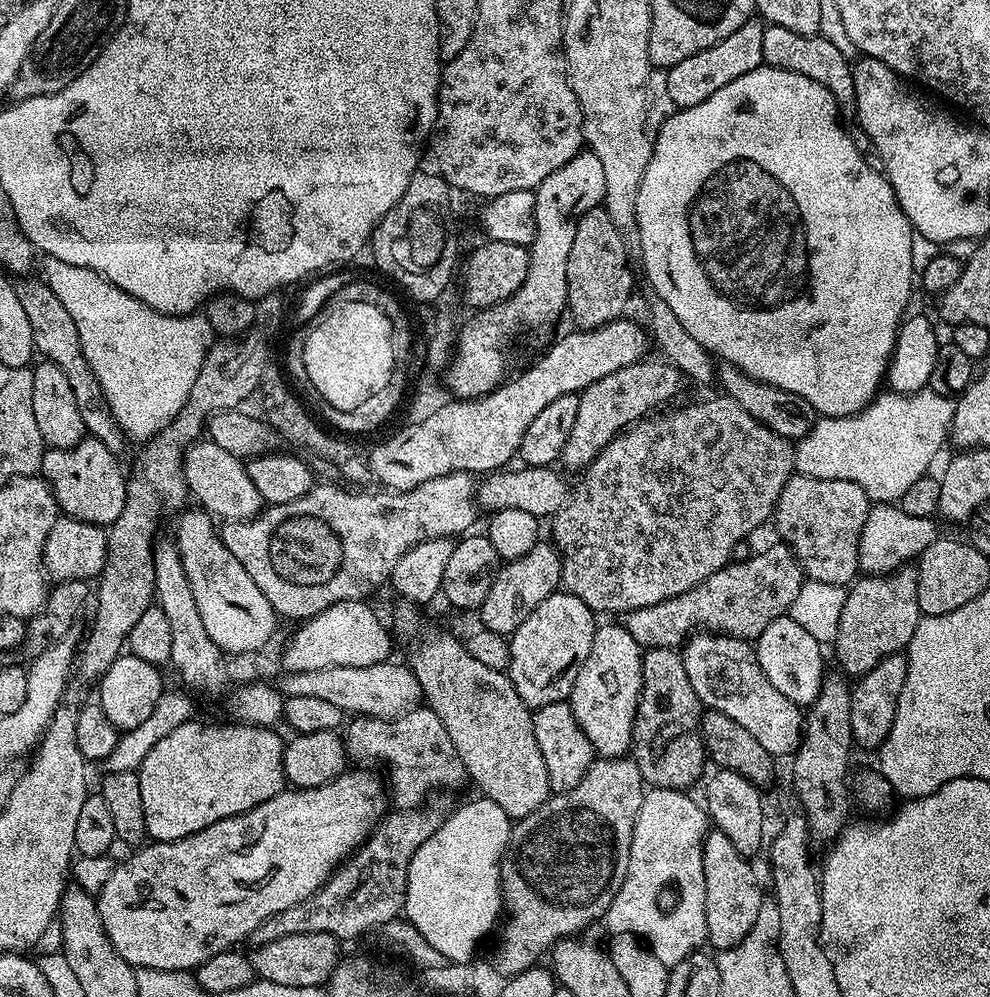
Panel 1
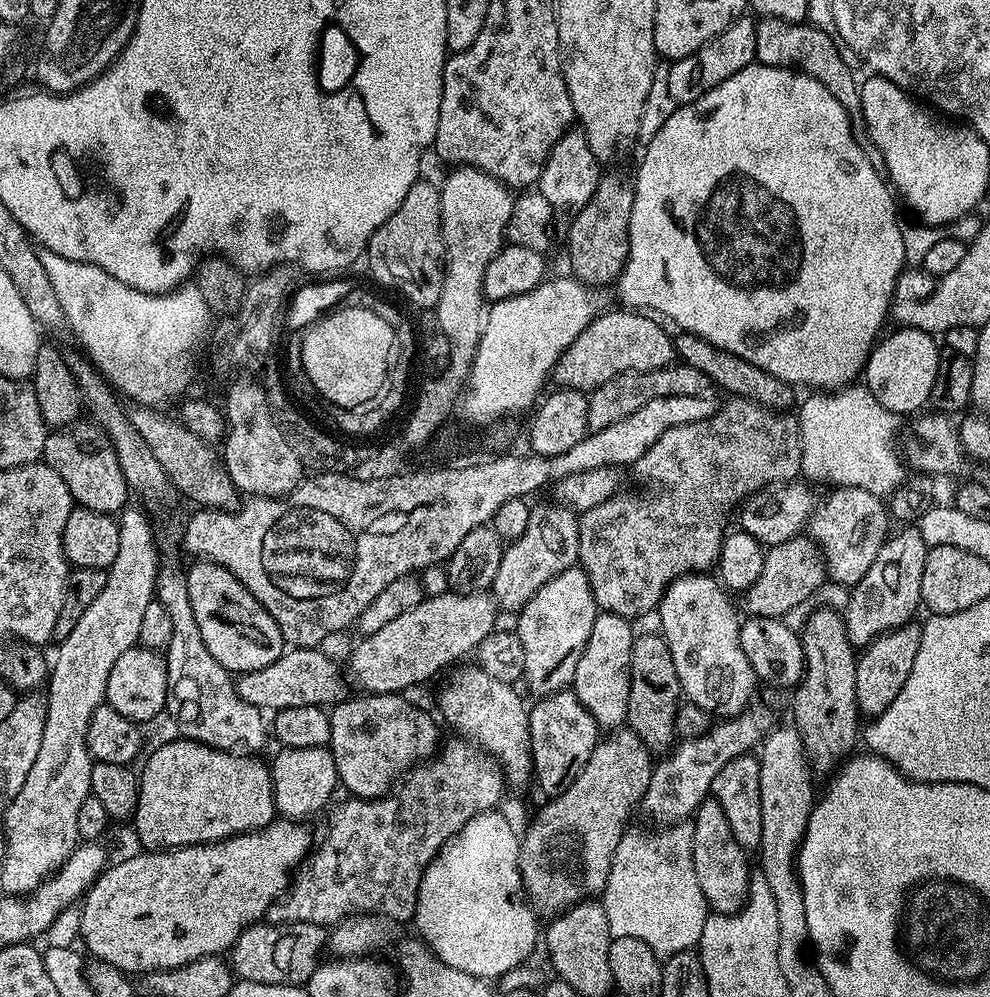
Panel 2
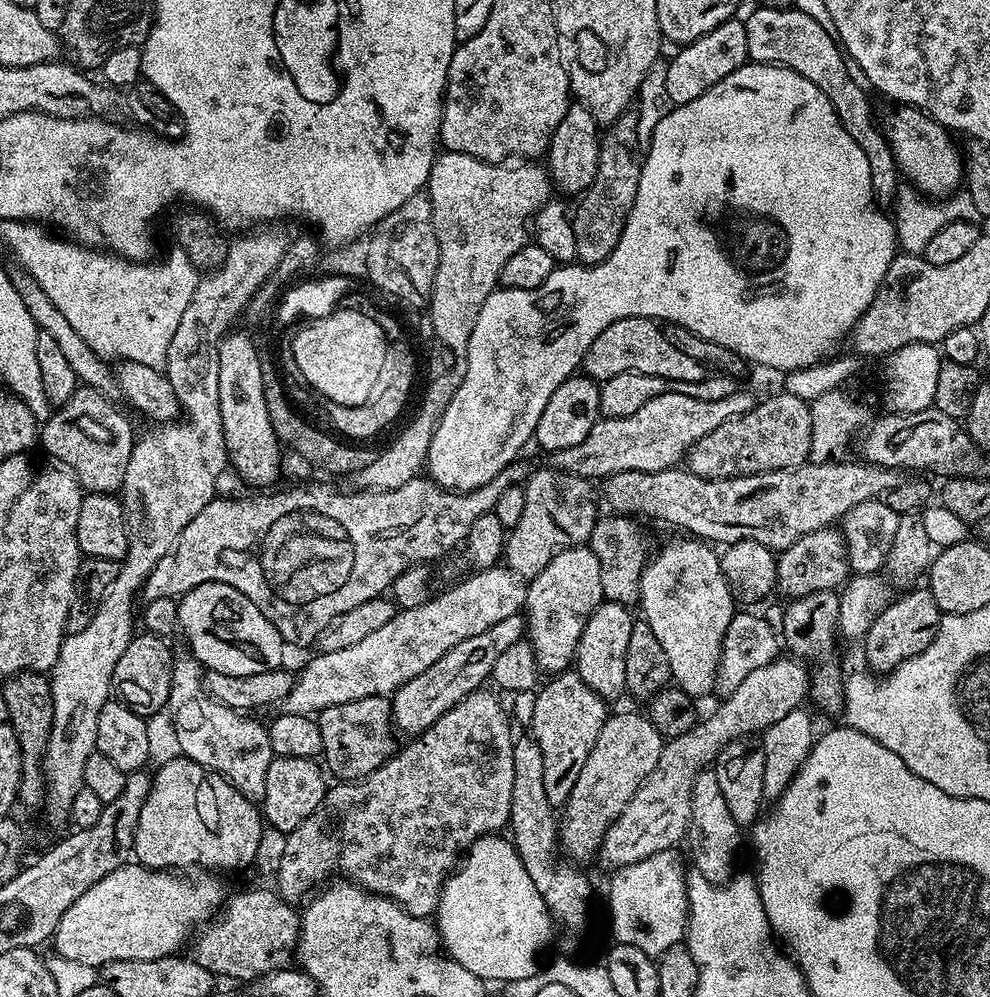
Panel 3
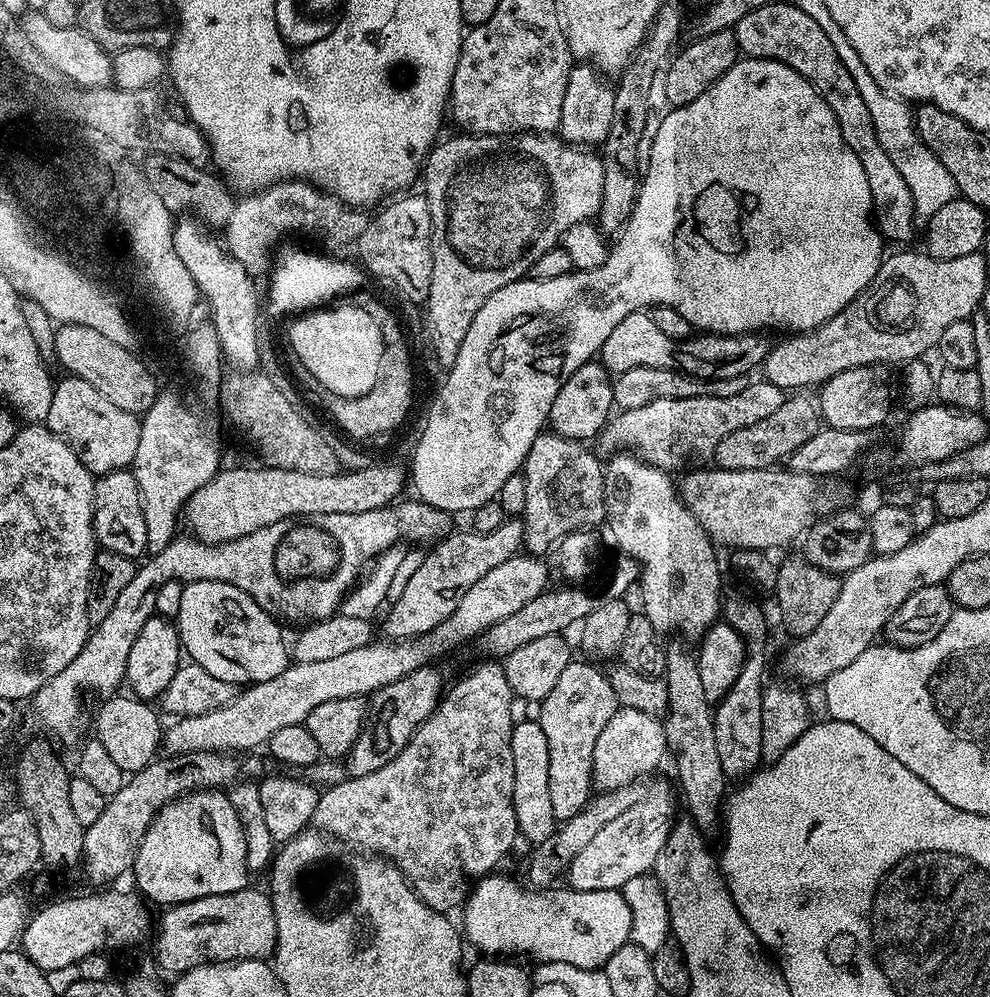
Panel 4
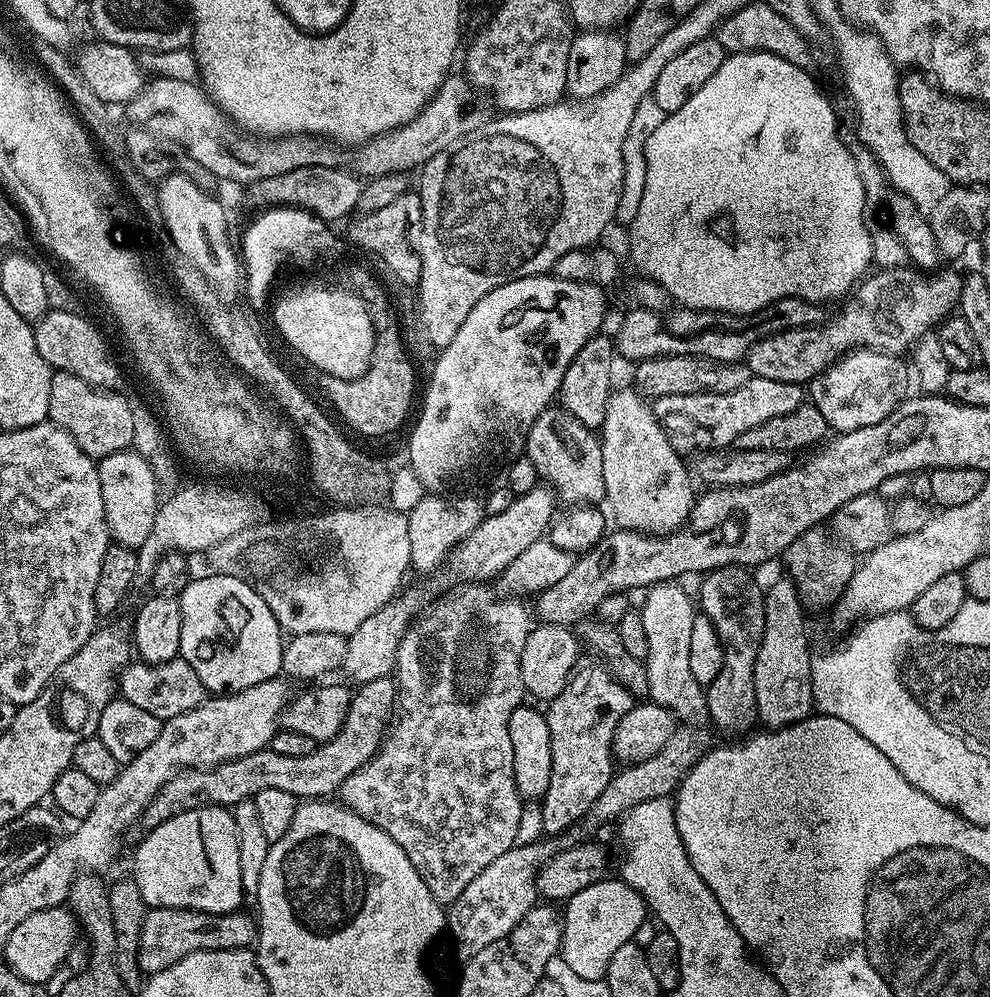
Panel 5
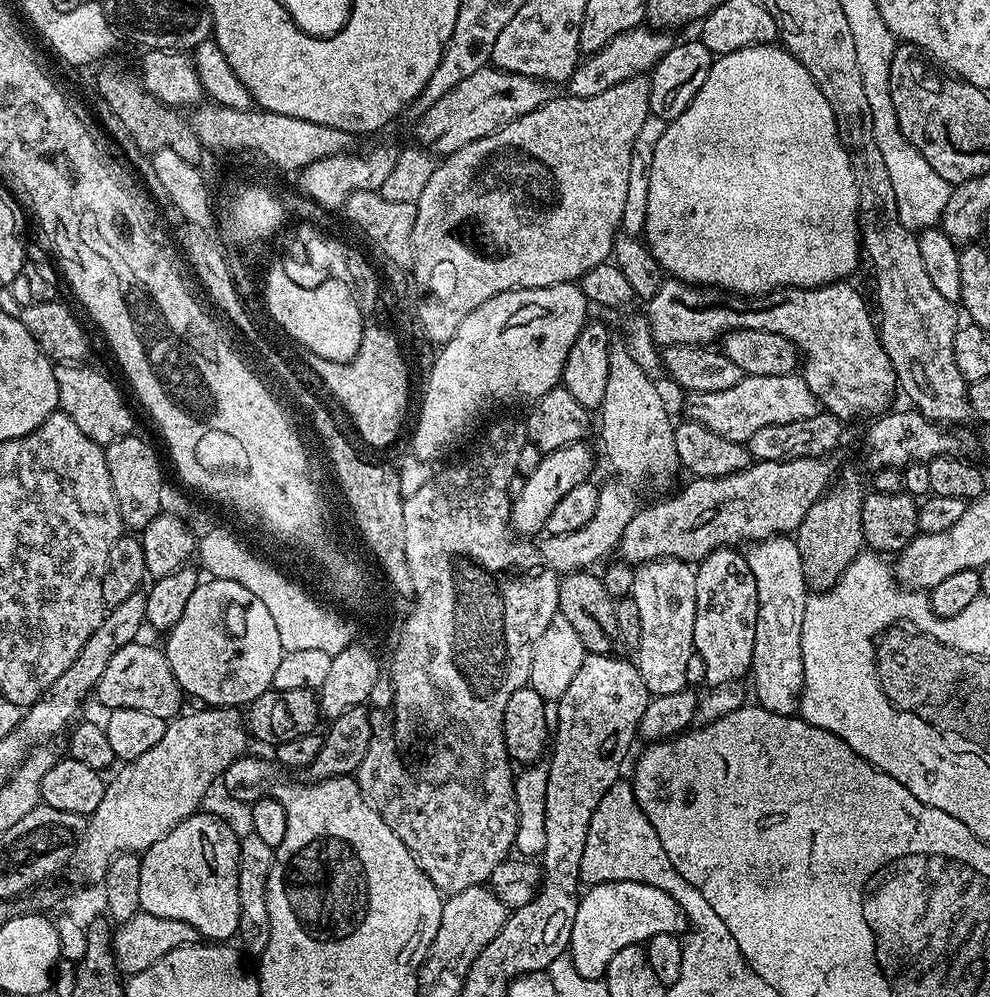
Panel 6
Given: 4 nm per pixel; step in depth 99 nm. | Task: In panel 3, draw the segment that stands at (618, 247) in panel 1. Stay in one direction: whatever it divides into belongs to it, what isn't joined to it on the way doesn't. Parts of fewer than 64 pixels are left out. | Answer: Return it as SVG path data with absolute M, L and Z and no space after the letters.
M636 110L623 112L613 124L607 125L603 129L600 137L600 149L598 150L598 170L594 174L594 182L579 197L580 205L574 208L572 212L574 242L578 245L576 260L581 265L601 264L618 246L618 238L622 238L622 230L626 226L628 215L638 194L638 178L640 177L642 156L639 151L636 153L636 143L640 140L640 131L642 131L640 114Z

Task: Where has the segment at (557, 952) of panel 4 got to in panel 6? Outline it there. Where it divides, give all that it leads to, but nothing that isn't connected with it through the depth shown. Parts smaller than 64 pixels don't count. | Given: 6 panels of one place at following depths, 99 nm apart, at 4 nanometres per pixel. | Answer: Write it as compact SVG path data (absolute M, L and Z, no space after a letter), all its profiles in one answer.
M604 880L601 884L591 885L580 897L570 955L582 978L598 980L618 950L631 944L643 945L654 938L654 934L684 934L688 931L686 914L680 909L680 904L666 894L666 890L633 880Z

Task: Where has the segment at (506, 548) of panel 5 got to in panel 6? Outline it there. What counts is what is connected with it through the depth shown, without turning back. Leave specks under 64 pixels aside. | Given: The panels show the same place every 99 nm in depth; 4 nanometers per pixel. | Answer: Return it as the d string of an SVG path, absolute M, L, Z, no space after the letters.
M581 442L562 446L553 452L545 452L538 470L525 477L525 490L518 499L512 501L512 530L524 538L536 538L544 532L546 518L550 518L554 506L562 500L563 495L570 494L574 486L589 483L592 472L592 452L587 443Z

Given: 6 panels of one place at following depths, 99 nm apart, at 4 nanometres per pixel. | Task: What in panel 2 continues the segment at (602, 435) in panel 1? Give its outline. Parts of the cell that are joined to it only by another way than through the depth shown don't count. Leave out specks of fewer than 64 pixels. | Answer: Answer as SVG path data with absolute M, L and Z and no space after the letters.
M683 362L673 363L662 370L623 372L618 374L618 378L610 378L610 382L602 382L602 386L598 386L588 396L588 431L606 430L606 426L614 426L614 422L630 418L634 410L642 410L642 406L646 406L646 402L654 402L654 398L702 396L709 388L706 374Z

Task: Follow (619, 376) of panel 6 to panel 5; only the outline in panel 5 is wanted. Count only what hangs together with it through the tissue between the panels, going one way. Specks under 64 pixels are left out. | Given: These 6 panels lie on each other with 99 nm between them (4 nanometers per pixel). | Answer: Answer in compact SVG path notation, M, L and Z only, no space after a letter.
M617 387L608 399L606 418L598 435L602 446L602 478L606 482L604 500L610 509L611 519L613 516L620 528L631 528L649 534L675 532L681 528L694 503L694 476L689 465L688 468L684 465L685 457L674 450L670 438L664 433L653 405L635 387Z

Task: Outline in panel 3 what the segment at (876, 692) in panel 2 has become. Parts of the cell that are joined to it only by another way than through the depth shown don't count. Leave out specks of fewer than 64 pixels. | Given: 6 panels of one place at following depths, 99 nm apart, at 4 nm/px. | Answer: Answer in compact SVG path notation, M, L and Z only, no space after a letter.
M916 586L904 592L889 602L885 608L874 618L870 630L862 637L864 644L864 660L869 664L871 671L876 674L887 674L894 671L899 664L906 662L911 656L922 654L940 629L942 615L938 602L930 594L926 586Z

